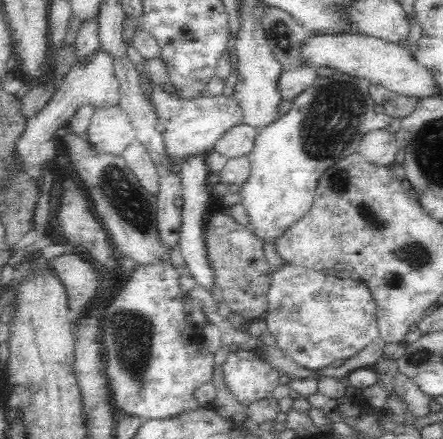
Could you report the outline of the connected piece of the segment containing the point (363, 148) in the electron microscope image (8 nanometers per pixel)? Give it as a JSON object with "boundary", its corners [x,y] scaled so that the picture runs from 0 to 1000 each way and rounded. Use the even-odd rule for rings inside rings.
{"boundary":[[[842,294],[815,312],[808,344],[835,369],[885,380],[898,339],[889,301]]]}

